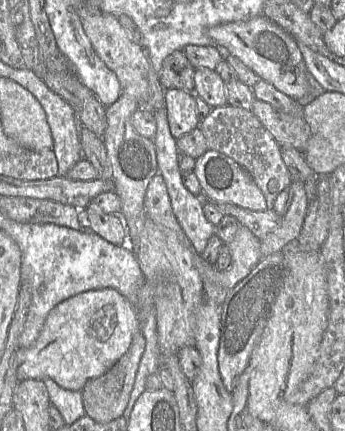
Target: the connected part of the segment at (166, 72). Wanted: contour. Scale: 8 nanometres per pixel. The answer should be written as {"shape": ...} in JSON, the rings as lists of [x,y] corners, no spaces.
{"shape":[[[177,50],[164,59],[158,79],[165,90],[178,89],[194,93],[195,70],[184,53]]]}

